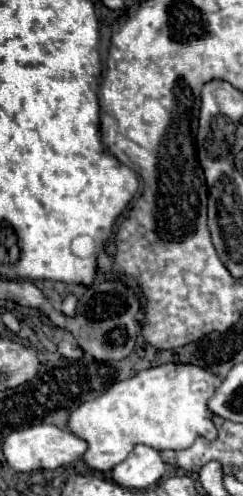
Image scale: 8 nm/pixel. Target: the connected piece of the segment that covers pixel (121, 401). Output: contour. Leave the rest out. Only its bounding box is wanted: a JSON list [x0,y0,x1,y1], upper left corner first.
[69,363,217,471]

